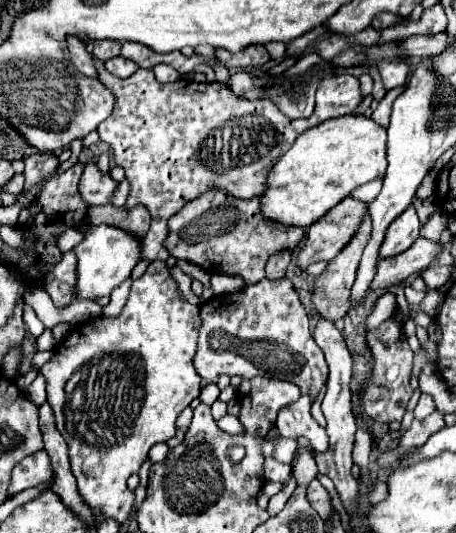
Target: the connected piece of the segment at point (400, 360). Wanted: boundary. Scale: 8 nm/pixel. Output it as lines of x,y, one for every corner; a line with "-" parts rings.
388,319
372,332
368,332
366,340
372,348
376,362
374,362
374,370
372,370
372,380
364,394
364,410
376,422
388,424
394,420
402,420
402,416
406,412
406,404
408,404
410,396
414,394
414,388
410,386
412,350
402,334
402,326
395,319

